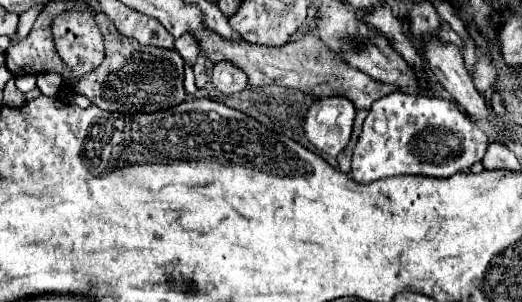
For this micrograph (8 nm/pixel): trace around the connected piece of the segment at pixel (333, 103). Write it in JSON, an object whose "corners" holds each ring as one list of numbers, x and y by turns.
{"corners":[[342,95,322,97,306,113,304,135,318,151,336,157,350,141,354,115,350,99]]}

